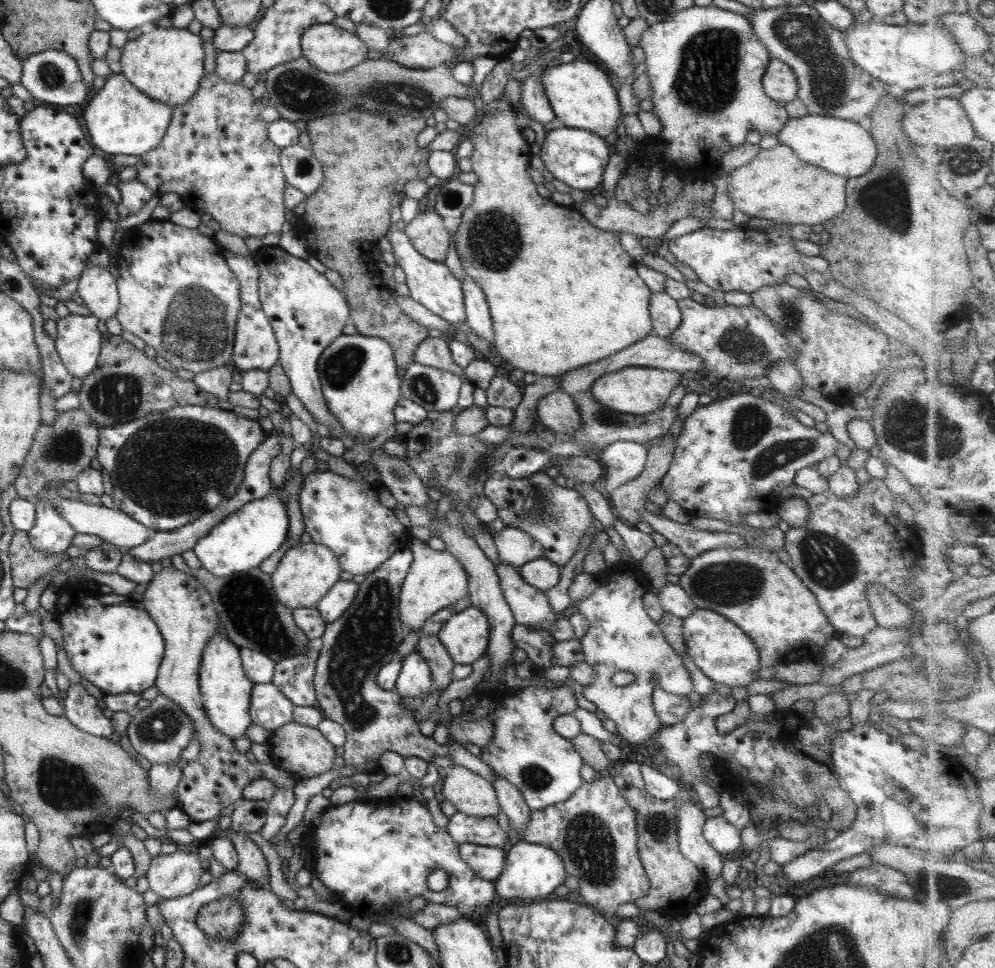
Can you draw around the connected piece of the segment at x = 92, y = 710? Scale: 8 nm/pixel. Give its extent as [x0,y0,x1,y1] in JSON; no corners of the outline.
[62,683,114,738]

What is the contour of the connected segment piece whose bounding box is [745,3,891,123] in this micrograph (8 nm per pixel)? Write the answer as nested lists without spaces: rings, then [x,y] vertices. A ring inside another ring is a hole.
[[[801,3],[769,10],[754,10],[745,14],[755,37],[776,58],[792,70],[798,90],[796,99],[807,115],[839,118],[848,122],[865,123],[878,101],[891,93],[881,81],[859,70],[847,54],[844,32],[829,26],[811,7]]]

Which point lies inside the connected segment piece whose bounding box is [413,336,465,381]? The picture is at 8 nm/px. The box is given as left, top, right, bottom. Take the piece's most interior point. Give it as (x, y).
(433, 352)

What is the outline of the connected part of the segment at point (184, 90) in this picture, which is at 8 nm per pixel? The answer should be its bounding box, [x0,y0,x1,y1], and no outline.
[119,26,205,108]

